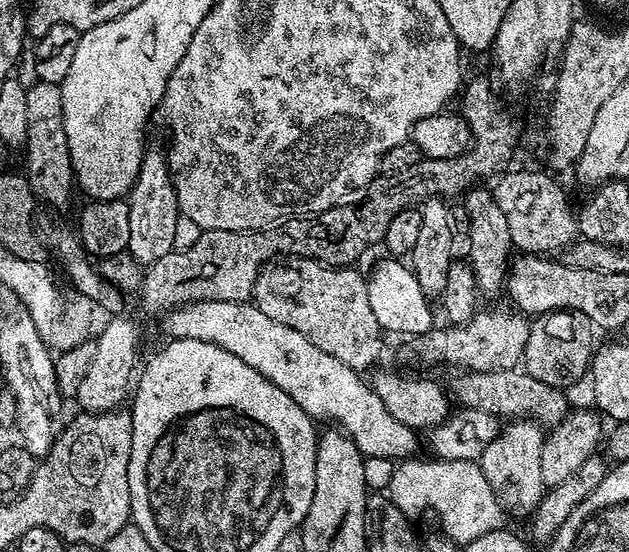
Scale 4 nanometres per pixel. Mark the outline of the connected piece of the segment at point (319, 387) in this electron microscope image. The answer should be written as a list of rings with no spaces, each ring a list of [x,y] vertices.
[[[190,301],[167,310],[163,317],[169,338],[198,339],[202,343],[214,343],[222,351],[230,351],[230,355],[238,355],[242,363],[254,367],[254,371],[286,391],[309,417],[325,417],[328,423],[339,426],[365,458],[408,459],[415,454],[412,452],[416,449],[417,430],[400,423],[357,370],[346,367],[334,355],[326,355],[322,347],[314,347],[306,335],[288,325],[274,323],[274,319],[262,315],[255,303]]]

